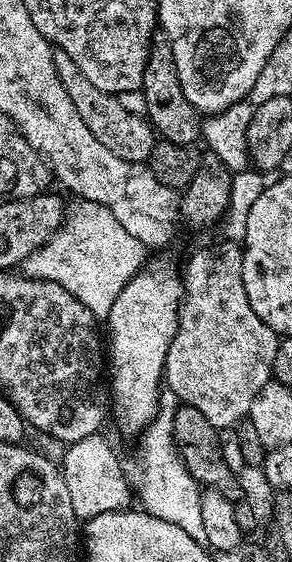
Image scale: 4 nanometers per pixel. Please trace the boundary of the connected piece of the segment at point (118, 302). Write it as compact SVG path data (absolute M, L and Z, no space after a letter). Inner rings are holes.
M157 265L154 269L142 268L119 291L119 299L115 299L107 318L107 341L113 344L113 389L111 385L111 413L117 416L117 425L125 433L137 433L148 429L161 399L163 378L165 375L165 360L167 347L171 347L171 337L177 330L177 312L181 310L183 296L183 281L173 269L165 265Z

